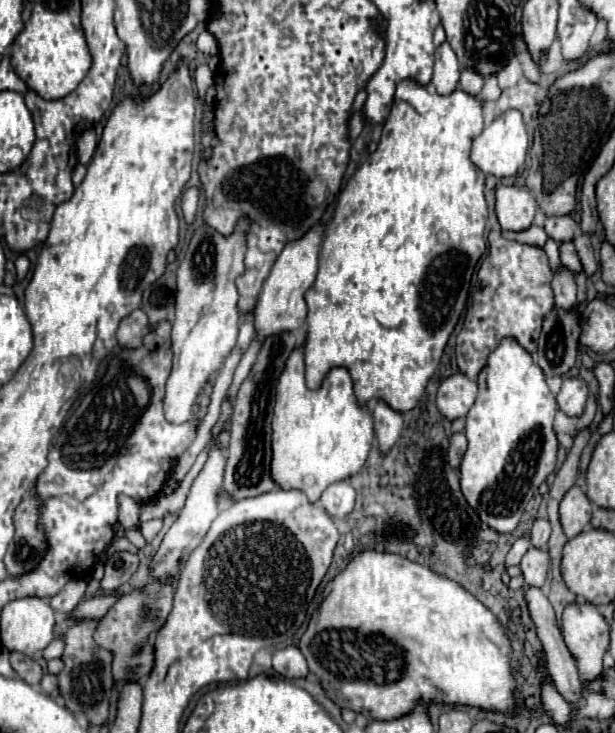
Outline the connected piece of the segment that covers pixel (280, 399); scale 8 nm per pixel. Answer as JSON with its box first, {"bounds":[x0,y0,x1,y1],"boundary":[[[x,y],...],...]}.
{"bounds":[272,348,372,502],"boundary":[[[302,348],[294,350],[280,374],[276,388],[275,406],[272,418],[272,480],[280,490],[302,490],[308,500],[316,502],[328,484],[352,478],[364,466],[370,442],[372,442],[372,414],[366,406],[360,406],[354,390],[352,378],[346,368],[334,368],[328,372],[324,384],[318,390],[308,390],[304,384],[304,356]]]}

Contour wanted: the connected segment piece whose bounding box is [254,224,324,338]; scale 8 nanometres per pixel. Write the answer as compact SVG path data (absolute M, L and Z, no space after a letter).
M316 224L312 232L306 232L300 240L292 240L292 244L286 244L282 254L278 256L276 264L272 266L270 276L264 282L262 294L256 304L256 330L260 332L260 338L266 338L270 334L280 334L286 330L296 330L306 320L306 302L304 292L314 284L316 270L318 270L318 252L324 236L324 226Z

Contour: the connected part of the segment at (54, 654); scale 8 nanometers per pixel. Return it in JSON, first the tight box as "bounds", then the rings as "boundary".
{"bounds":[44,636,64,660],"boundary":[[[58,636],[58,640],[52,640],[52,644],[48,644],[48,648],[44,650],[44,658],[52,660],[52,658],[60,658],[64,650],[64,638]]]}

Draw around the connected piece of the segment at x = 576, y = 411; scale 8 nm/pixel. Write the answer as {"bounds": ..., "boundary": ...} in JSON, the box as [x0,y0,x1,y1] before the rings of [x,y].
{"bounds":[556,378,588,416],"boundary":[[[566,378],[556,396],[556,402],[568,416],[582,416],[588,395],[588,386],[582,378]]]}

